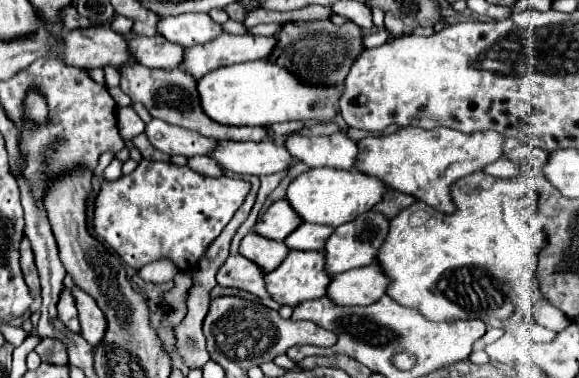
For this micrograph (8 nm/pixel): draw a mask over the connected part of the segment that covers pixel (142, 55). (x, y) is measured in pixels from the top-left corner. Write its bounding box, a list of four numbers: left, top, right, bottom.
[129,33,185,69]

